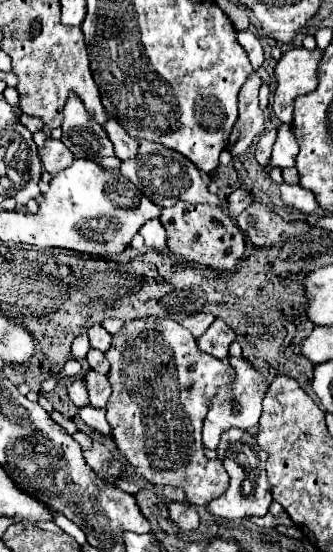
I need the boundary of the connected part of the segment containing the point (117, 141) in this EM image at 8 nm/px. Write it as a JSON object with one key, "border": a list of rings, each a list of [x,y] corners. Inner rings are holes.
{"border":[[[108,119],[104,123],[104,131],[108,135],[108,139],[112,141],[114,145],[114,151],[116,151],[116,157],[126,161],[126,159],[132,159],[136,155],[136,149],[138,149],[138,141],[134,141],[120,125],[116,119]]]}

